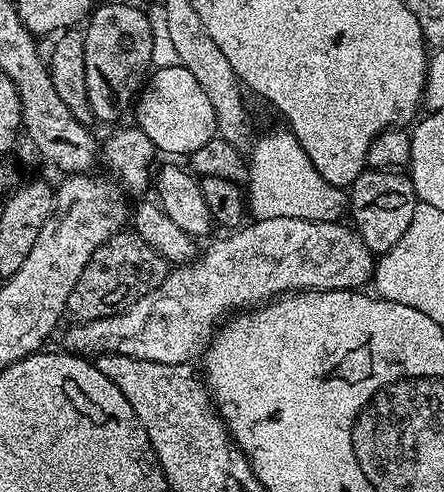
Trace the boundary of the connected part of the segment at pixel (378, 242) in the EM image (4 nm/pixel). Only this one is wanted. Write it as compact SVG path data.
M368 168L357 177L348 192L348 206L355 231L368 248L381 256L390 251L408 230L415 215L417 194L409 177L399 171L384 171Z

